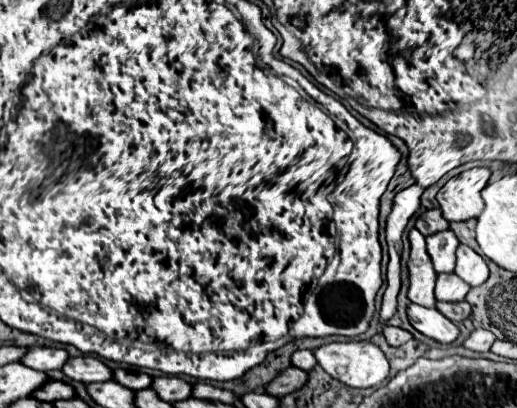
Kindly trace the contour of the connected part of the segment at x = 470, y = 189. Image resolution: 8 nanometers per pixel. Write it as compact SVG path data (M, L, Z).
M470 168L450 178L436 196L444 218L448 222L476 218L484 208L480 192L488 184L488 178L490 178L488 168Z

